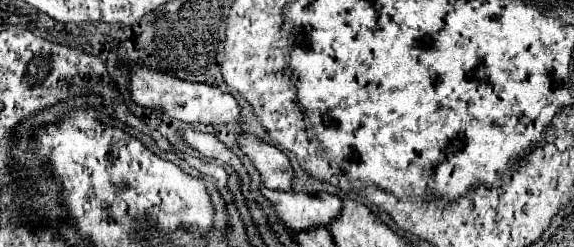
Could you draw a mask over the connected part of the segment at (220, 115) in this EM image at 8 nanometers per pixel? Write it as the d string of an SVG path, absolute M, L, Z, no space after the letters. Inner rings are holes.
M131 67L131 97L135 103L151 109L159 109L173 119L191 125L237 125L241 119L241 107L231 93L205 83L191 83L175 79L167 73L157 73L149 67Z

